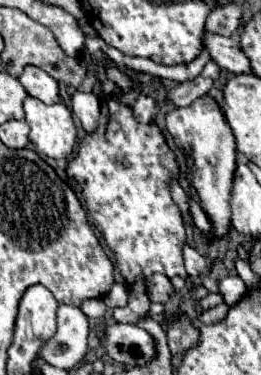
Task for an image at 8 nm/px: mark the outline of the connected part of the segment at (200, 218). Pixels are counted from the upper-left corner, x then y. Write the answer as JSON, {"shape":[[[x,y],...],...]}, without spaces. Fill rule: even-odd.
{"shape":[[[189,202],[189,204],[191,204],[191,216],[193,216],[193,222],[195,222],[195,226],[197,226],[201,232],[205,232],[205,234],[211,234],[211,224],[209,224],[209,220],[207,220],[205,212],[201,210],[201,206],[199,206],[197,202]]]}

